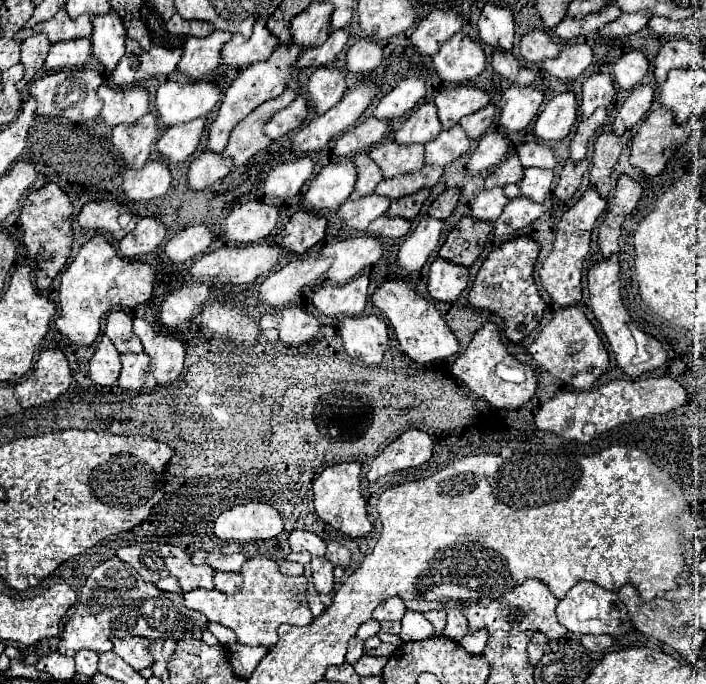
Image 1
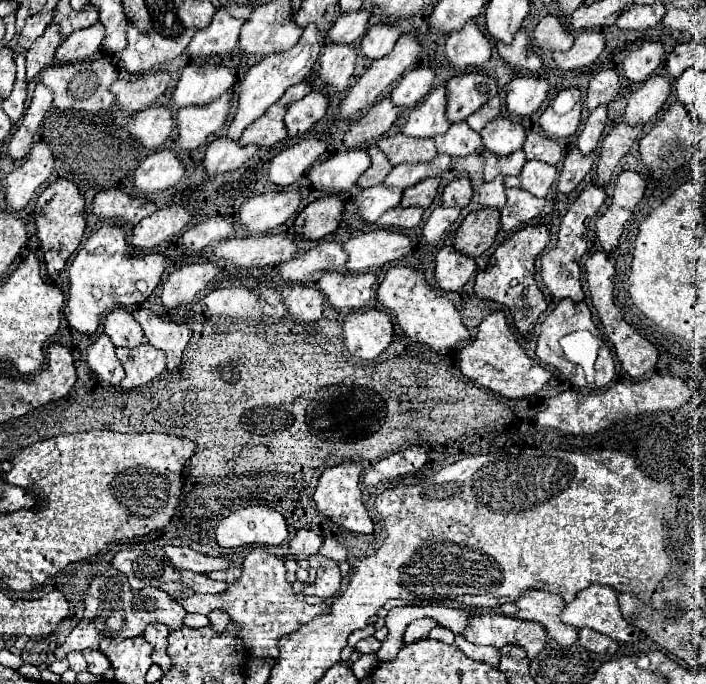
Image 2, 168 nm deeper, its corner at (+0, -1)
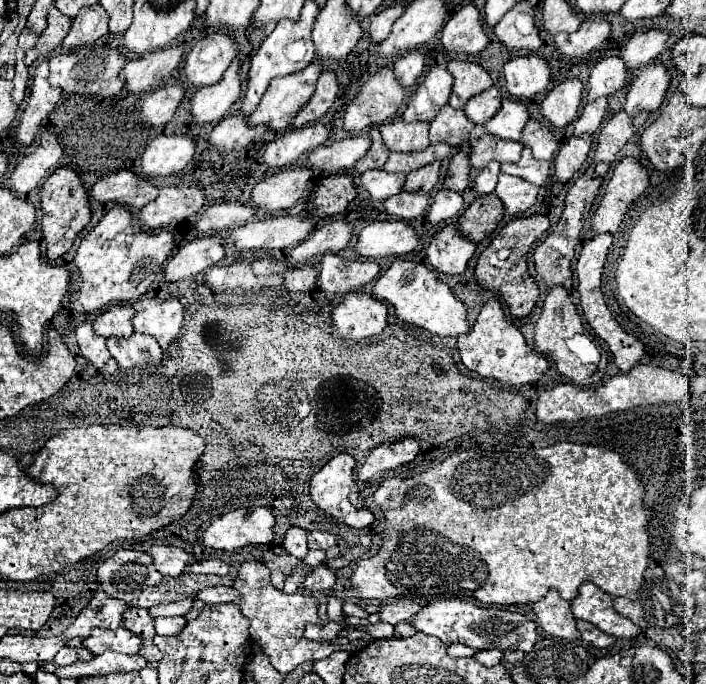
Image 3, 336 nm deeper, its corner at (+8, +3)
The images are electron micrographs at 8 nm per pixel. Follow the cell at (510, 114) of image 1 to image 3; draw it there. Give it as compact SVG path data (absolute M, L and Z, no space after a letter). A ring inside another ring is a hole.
M518 55L504 65L508 93L514 99L530 99L546 89L550 81L548 61L538 55Z

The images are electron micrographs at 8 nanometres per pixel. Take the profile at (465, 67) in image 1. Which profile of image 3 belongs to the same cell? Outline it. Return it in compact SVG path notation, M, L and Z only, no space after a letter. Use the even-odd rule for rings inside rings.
M474 3L460 7L442 29L442 43L452 53L476 55L488 45L480 11Z

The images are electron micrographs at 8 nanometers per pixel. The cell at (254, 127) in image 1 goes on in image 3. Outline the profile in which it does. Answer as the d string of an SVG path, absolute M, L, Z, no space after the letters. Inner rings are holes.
M314 61L312 65L308 65L298 73L272 79L260 105L250 115L250 123L252 125L268 123L272 131L288 129L294 123L298 111L314 95L316 81L322 69L324 67L320 65L320 61Z

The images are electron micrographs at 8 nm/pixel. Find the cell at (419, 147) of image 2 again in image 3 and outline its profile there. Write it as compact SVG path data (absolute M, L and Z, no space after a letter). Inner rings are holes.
M396 119L380 125L380 135L390 151L422 151L430 145L428 127L430 123L406 123L402 119Z

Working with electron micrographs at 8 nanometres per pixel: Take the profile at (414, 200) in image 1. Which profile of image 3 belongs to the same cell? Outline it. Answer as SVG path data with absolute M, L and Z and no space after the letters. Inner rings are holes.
M434 161L430 165L426 165L426 167L420 167L420 169L412 171L412 173L408 173L404 189L406 191L426 191L426 193L432 191L432 187L440 179L440 165L442 165L440 161Z

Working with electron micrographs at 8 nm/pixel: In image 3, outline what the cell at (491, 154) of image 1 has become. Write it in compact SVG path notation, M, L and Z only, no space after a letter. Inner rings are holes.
M504 99L500 111L484 123L488 133L500 137L500 139L510 139L510 141L520 141L522 129L528 123L530 113L528 107L518 101L518 99Z

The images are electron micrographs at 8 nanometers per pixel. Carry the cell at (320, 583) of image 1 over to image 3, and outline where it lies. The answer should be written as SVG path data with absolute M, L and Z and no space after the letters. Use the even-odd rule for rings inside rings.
M316 567L312 575L304 579L304 585L308 591L330 591L334 587L334 581L336 581L336 575L332 569Z

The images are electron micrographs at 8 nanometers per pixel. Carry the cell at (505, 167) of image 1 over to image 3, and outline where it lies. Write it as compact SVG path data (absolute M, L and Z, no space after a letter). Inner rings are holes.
M476 125L468 137L468 143L472 147L472 167L484 169L490 161L508 161L516 163L520 159L522 143L520 141L506 141L500 137L494 137L486 131L484 125Z

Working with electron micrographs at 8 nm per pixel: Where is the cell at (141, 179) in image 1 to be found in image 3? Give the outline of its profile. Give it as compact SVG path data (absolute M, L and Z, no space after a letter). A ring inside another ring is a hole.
M158 135L142 155L146 177L166 177L184 169L196 153L192 135Z

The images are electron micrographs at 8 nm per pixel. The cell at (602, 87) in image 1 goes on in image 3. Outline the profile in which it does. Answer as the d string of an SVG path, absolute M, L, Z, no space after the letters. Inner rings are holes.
M608 57L590 73L590 81L586 87L586 99L596 101L598 97L606 97L616 93L626 85L626 65L622 57Z

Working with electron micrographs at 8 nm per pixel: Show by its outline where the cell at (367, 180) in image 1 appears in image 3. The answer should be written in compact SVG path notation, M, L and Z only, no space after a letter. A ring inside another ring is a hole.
M376 127L370 129L370 137L372 137L372 147L366 151L364 159L356 161L356 171L358 173L364 173L368 169L382 169L386 159L388 159L388 155L390 155L390 151L384 145L384 141L380 137L380 131Z

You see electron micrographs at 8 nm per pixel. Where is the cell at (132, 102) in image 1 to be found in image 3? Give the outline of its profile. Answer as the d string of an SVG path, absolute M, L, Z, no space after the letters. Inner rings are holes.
M182 45L138 55L126 63L126 67L120 71L120 77L126 81L126 89L134 93L148 91L152 87L156 89L180 65L182 55L184 55Z

